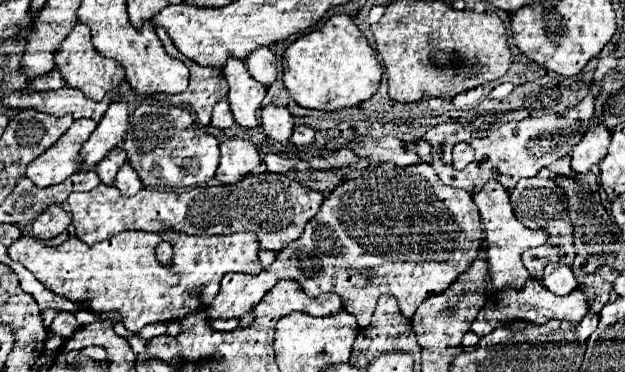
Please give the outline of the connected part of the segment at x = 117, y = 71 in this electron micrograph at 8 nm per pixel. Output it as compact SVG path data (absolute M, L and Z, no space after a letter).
M78 24L66 36L66 40L58 46L58 56L54 56L54 62L58 64L58 72L62 74L62 80L66 82L66 86L82 90L86 98L96 100L96 102L100 102L108 92L114 92L120 86L120 82L124 80L122 64L118 64L110 58L104 58L96 52L96 48L90 40L90 28L86 24Z

